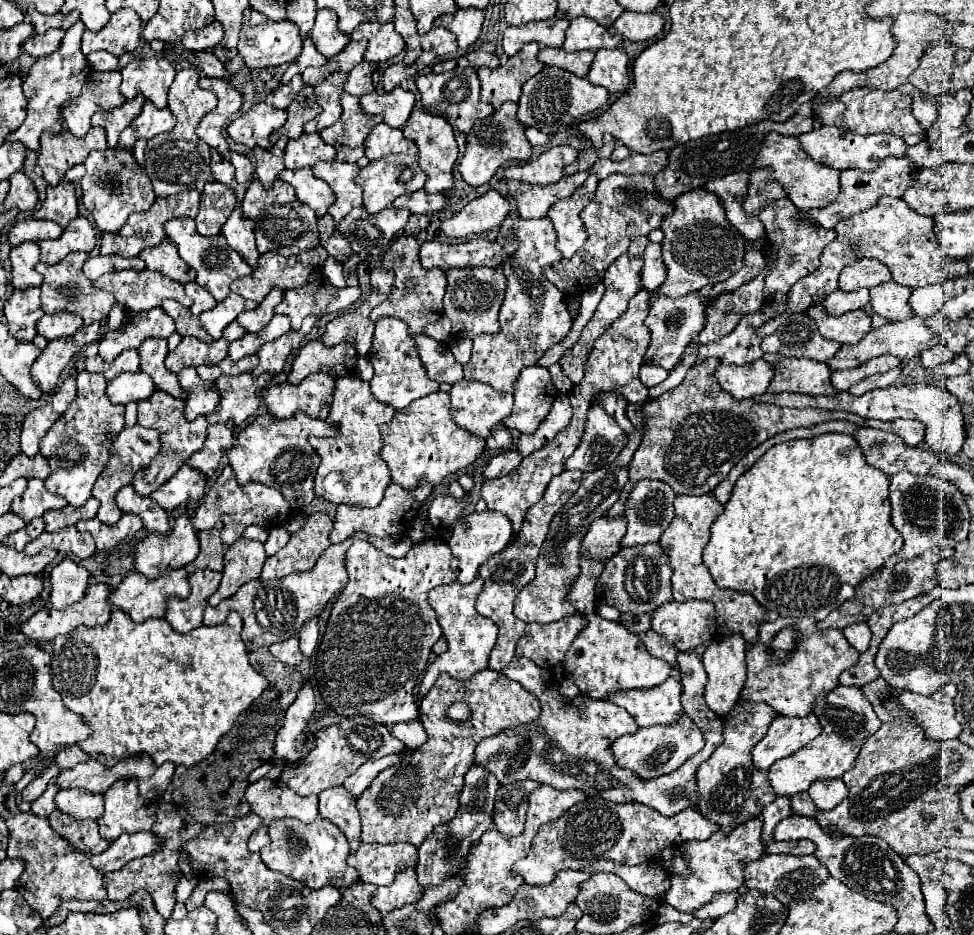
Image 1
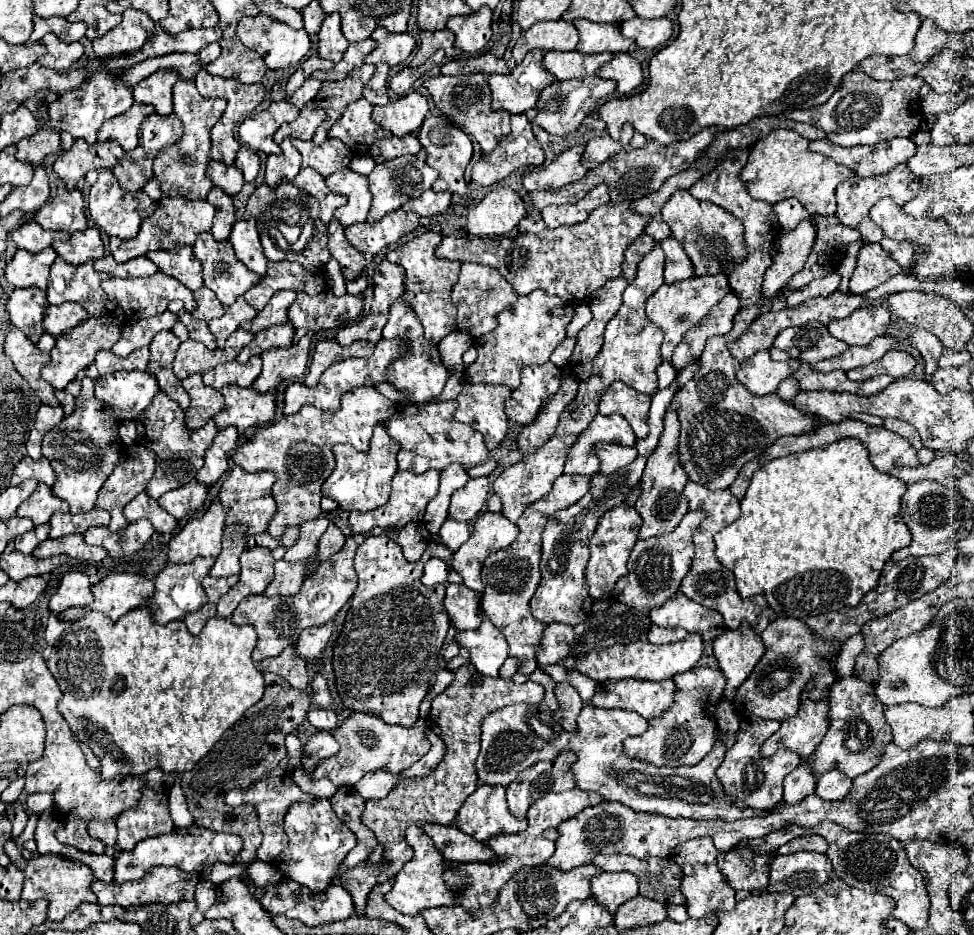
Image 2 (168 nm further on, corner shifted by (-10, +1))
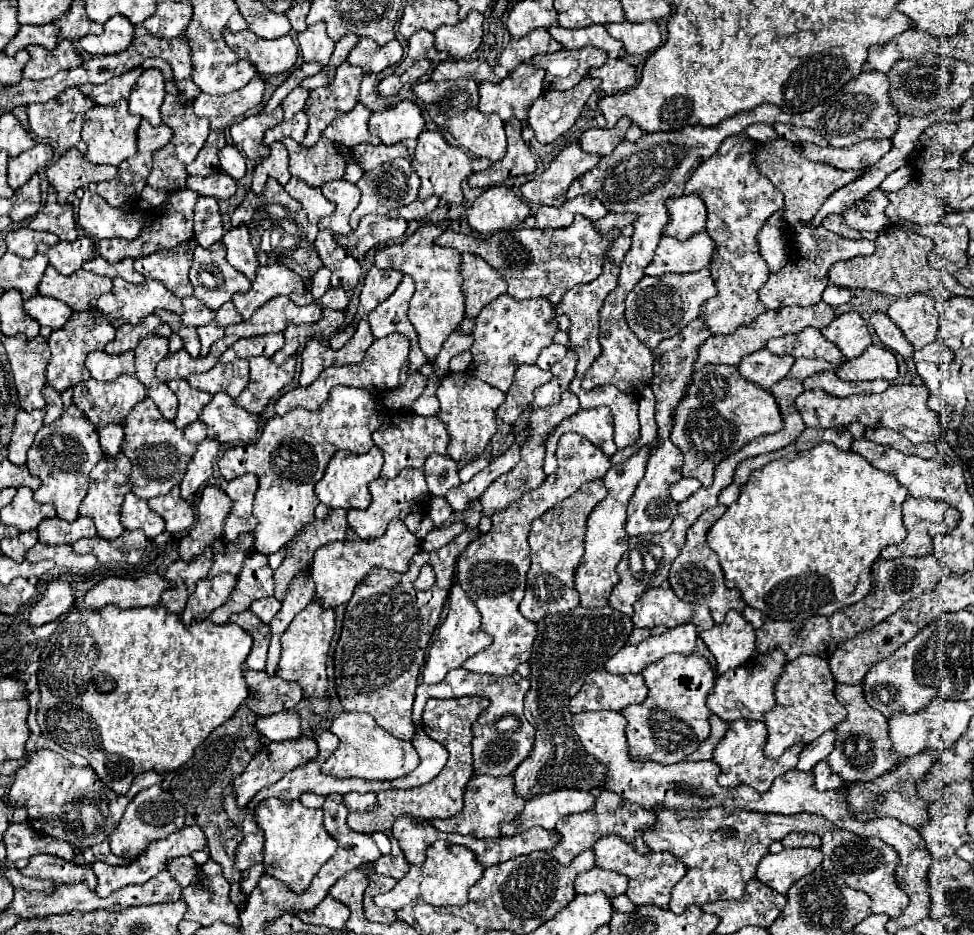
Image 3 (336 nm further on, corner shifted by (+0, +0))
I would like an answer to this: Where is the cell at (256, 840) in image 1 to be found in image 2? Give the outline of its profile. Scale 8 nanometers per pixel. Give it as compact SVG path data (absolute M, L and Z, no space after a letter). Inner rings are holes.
M283 774L283 776L269 776L265 780L259 780L255 782L253 786L245 788L245 790L231 790L227 792L225 796L225 802L229 806L239 806L239 804L253 804L255 810L257 810L257 818L259 818L259 828L263 832L263 842L257 850L257 860L263 860L263 862L275 862L275 858L283 852L283 848L287 846L287 834L283 830L283 816L287 814L287 808L293 804L293 802L311 802L315 796L311 794L305 794L289 774Z

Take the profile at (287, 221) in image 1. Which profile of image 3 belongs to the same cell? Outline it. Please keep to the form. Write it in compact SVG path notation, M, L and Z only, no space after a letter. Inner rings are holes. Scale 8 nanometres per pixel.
M267 181L265 191L261 195L249 191L243 203L231 215L231 223L233 227L243 223L249 229L251 245L261 265L283 263L291 271L297 271L303 279L311 279L323 265L313 243L305 241L305 225L307 225L305 211L301 209L299 201L293 201L293 197L289 197L277 181Z

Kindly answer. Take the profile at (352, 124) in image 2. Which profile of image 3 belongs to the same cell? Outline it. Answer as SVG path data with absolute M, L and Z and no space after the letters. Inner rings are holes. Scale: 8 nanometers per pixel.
M361 103L355 105L353 111L337 117L337 121L333 121L325 131L323 131L323 137L329 139L329 141L337 141L345 147L353 147L353 145L359 145L359 143L373 143L377 145L379 139L373 137L369 131L367 131L367 119L369 119L371 111L367 107L363 107Z

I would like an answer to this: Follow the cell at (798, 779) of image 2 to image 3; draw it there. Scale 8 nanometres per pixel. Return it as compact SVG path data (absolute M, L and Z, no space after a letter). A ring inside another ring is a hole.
M827 731L823 733L817 741L809 743L803 751L801 751L801 757L799 757L799 763L797 763L797 771L811 771L819 761L823 761L831 751L833 751L833 741L835 741L835 731Z

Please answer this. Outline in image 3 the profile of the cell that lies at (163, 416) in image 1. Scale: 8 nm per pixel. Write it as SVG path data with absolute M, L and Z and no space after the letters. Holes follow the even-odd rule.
M149 397L139 401L139 405L133 411L129 411L129 415L123 421L123 429L125 439L121 451L131 459L133 465L131 491L145 501L157 495L165 495L181 483L181 477L185 475L185 469L193 459L197 445L207 437L207 429L201 421L195 421L185 429L177 429L173 421L161 417L161 411Z

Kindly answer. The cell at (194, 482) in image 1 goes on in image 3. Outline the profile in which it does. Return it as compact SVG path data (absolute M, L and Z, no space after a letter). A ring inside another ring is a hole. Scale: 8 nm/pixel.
M179 487L171 489L167 495L157 495L149 499L149 507L165 519L165 529L169 533L185 531L193 525L193 509L191 503L179 497Z

